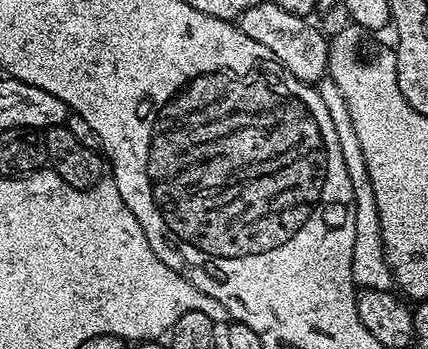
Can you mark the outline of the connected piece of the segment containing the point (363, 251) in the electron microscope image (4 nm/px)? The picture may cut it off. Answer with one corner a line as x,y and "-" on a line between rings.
332,79
322,80
319,92
327,107
327,115
331,115
331,123
335,123
335,135
339,135
339,151
343,151
343,163
347,163
347,175
351,179
351,191
355,203
355,247
351,251
353,284
361,289
392,290
395,285
393,269
385,254
385,243
379,225
379,211
375,207
375,191
371,191
371,179
367,175
363,147
359,147
359,135
355,135
355,127
351,123
351,111
347,111
347,99
343,99
343,91
339,91
339,87

